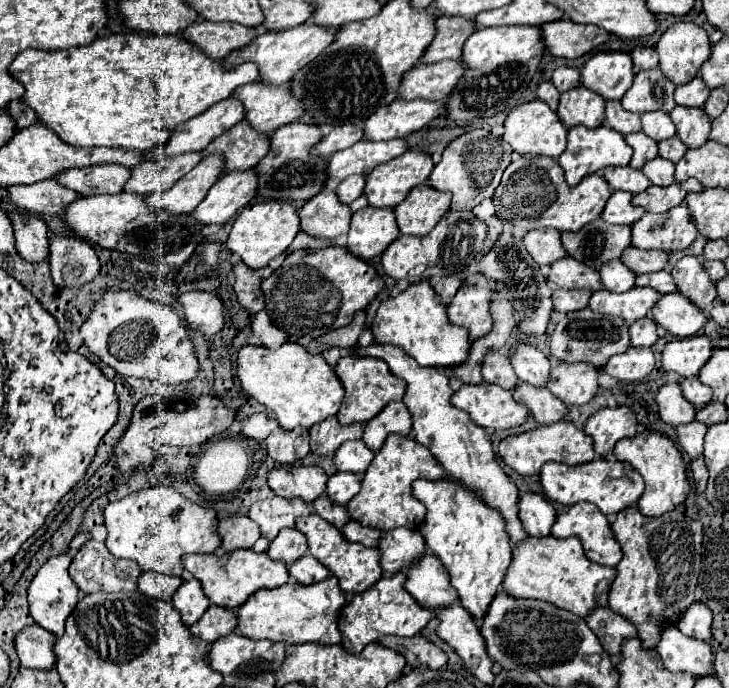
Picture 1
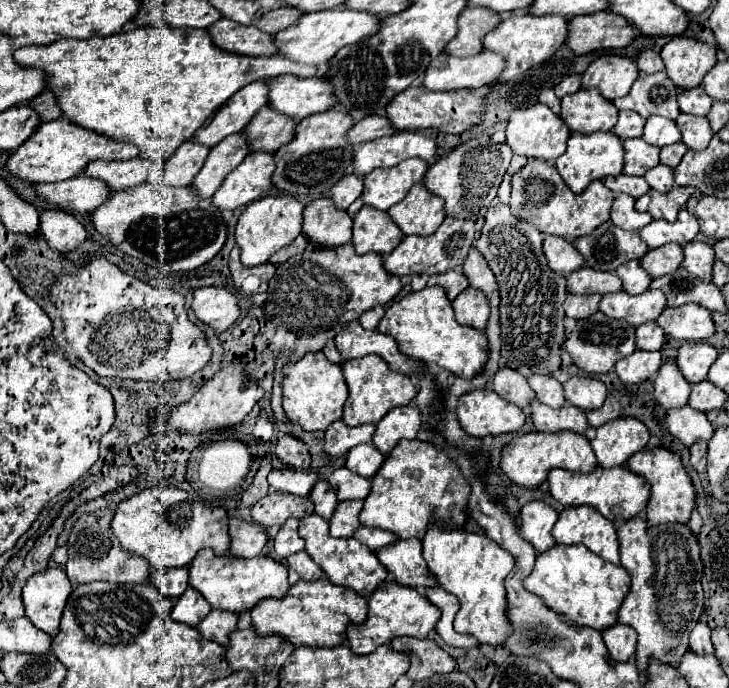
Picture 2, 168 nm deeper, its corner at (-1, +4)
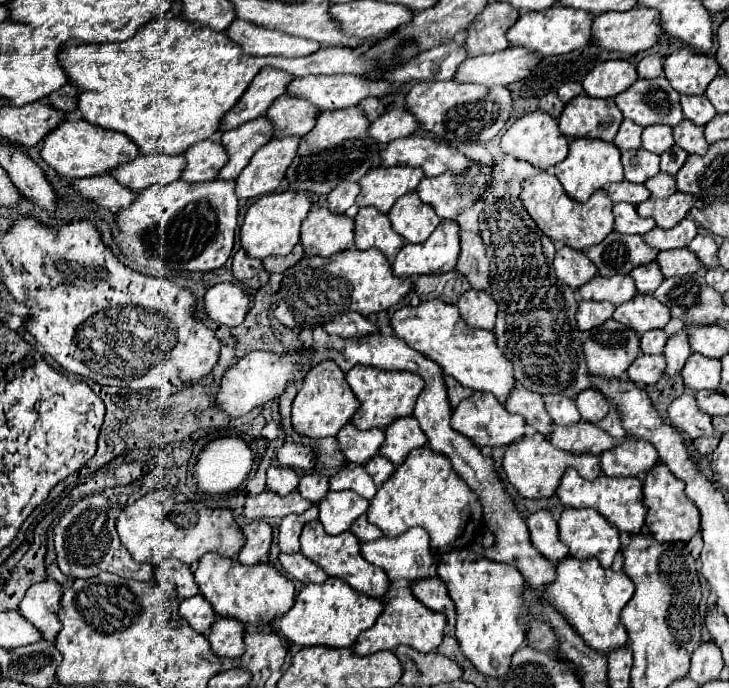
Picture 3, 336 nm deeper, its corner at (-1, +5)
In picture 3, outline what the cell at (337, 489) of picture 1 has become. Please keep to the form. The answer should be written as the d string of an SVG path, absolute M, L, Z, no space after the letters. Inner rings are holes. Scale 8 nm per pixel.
M345 465L329 479L329 485L333 491L351 489L365 499L371 499L377 491L375 483L371 481L371 477L365 473L365 469L361 465Z

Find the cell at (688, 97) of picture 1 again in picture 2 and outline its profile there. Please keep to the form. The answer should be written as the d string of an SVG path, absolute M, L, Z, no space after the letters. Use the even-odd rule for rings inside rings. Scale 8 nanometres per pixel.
M697 86L695 90L679 92L677 100L679 100L681 112L695 114L695 116L707 116L707 112L711 110L711 104L713 104L713 100L707 98L707 94L701 86Z

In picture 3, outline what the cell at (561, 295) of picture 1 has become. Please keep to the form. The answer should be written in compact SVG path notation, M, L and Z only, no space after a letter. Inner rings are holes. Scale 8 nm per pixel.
M579 301L579 309L577 309L577 325L579 329L587 331L591 327L597 327L601 323L605 323L607 319L611 319L615 311L615 305L607 303L607 301Z

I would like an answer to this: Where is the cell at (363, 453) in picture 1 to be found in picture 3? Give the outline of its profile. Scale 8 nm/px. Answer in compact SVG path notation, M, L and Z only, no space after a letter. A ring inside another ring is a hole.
M383 455L371 457L371 461L367 461L367 465L363 465L363 467L367 469L367 473L375 481L375 485L385 483L391 477L391 473L395 471L395 465L391 465L391 461L387 461Z

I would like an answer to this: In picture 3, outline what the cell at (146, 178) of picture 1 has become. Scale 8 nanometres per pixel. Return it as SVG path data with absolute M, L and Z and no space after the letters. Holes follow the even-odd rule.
M215 137L191 145L191 149L187 149L183 153L183 157L185 157L187 165L185 165L185 171L181 173L181 179L189 181L189 183L215 179L217 171L227 161L227 153L225 153L221 141Z

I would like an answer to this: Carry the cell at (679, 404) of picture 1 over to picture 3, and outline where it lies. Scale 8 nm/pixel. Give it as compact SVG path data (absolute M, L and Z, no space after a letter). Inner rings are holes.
M683 331L671 335L667 345L665 345L665 353L663 353L663 357L667 361L665 375L669 379L677 379L681 375L681 369L683 369L685 361L689 359L689 355L691 355L691 347L689 347L687 335Z

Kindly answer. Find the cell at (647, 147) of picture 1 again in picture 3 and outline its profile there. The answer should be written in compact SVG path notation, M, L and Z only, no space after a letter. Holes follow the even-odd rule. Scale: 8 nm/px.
M641 147L633 151L623 151L621 161L625 167L625 179L633 183L645 183L649 177L659 173L659 155Z

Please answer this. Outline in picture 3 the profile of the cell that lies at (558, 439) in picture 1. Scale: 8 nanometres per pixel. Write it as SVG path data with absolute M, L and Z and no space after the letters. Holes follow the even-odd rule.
M535 433L533 437L521 437L519 441L507 445L505 457L503 457L503 469L507 473L507 481L519 491L521 497L527 497L527 499L551 497L559 485L559 479L561 479L565 467L577 469L577 473L589 481L601 475L599 457L595 457L591 453L581 453L581 455L563 453L561 449L555 449L555 445L551 445L551 441L547 437L543 437L541 433Z

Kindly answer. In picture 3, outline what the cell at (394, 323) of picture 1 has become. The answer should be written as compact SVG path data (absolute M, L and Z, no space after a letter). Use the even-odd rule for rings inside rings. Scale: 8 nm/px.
M421 301L417 307L407 305L391 315L391 327L399 339L403 339L409 347L417 349L425 357L431 357L447 375L455 377L461 385L467 385L475 391L493 393L499 403L505 403L509 391L515 385L513 367L497 347L493 331L467 327L459 315L457 305L443 301Z

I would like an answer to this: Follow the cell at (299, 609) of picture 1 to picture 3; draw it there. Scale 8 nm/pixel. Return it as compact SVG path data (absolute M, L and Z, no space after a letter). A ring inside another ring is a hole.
M329 577L325 583L309 583L295 597L293 607L287 615L271 621L271 629L283 635L289 643L299 647L307 645L325 645L325 647L351 647L359 633L373 627L375 619L383 611L383 601L367 597L363 593L355 593L351 585L347 585L339 577Z

